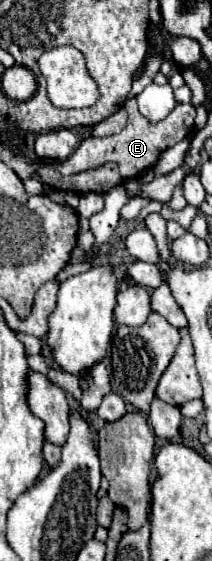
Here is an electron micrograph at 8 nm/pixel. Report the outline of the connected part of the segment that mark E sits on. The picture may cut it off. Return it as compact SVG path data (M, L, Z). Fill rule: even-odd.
M134 97L126 101L126 111L128 111L128 125L124 127L122 133L110 137L86 137L68 159L56 161L56 171L60 171L62 175L72 175L86 169L102 167L106 163L118 163L118 169L124 179L140 177L146 169L152 169L156 165L162 151L170 149L174 143L178 143L190 133L196 117L196 107L192 103L176 103L176 107L170 111L166 119L152 123L138 111Z

